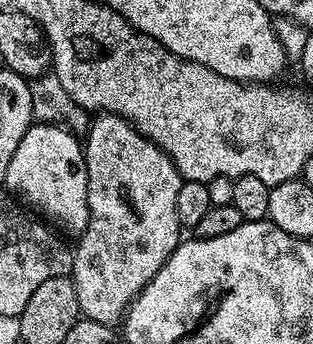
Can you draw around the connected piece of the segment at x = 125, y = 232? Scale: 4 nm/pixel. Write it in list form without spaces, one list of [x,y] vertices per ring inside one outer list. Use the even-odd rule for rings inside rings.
[[[100,114],[89,123],[86,129],[86,137],[82,147],[84,150],[84,161],[86,162],[86,174],[88,175],[88,205],[90,206],[90,222],[86,226],[84,232],[79,233],[77,244],[74,244],[72,254],[72,270],[71,278],[74,282],[74,290],[78,294],[78,306],[80,307],[80,315],[83,319],[93,320],[94,322],[102,322],[109,326],[116,326],[124,319],[125,312],[132,305],[138,293],[148,285],[154,278],[154,274],[158,274],[158,270],[162,270],[162,266],[170,258],[170,254],[175,248],[182,243],[182,227],[178,220],[178,211],[175,202],[178,199],[179,188],[182,183],[180,172],[174,166],[172,159],[160,149],[157,144],[150,138],[146,138],[137,128],[128,120],[122,119],[121,116],[111,114]]]

